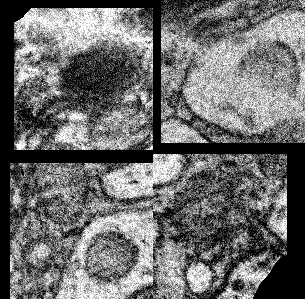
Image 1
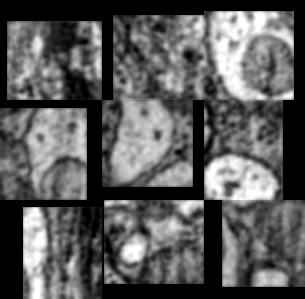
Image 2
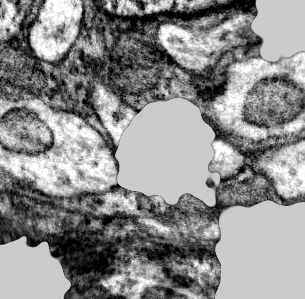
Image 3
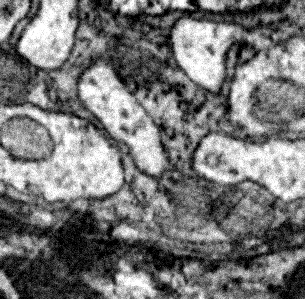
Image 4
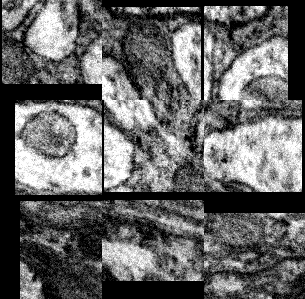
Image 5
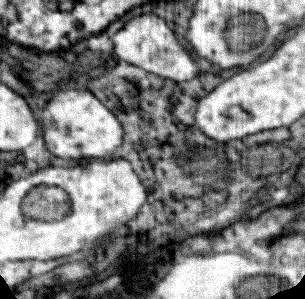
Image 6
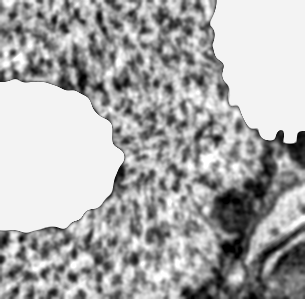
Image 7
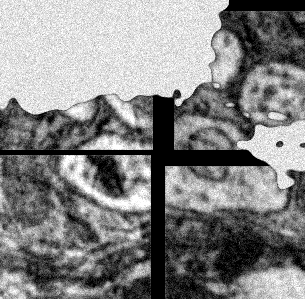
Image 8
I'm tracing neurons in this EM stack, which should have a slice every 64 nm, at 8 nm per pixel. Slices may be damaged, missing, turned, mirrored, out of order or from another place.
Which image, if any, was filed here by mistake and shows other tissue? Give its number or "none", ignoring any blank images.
7

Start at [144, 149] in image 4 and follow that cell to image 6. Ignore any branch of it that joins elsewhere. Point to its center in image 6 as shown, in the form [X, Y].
[77, 124]

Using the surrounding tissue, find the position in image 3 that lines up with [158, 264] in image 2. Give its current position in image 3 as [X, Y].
[145, 52]

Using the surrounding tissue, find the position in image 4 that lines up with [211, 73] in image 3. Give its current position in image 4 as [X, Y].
[211, 71]

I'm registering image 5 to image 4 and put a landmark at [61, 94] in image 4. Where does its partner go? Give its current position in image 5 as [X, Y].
[72, 76]

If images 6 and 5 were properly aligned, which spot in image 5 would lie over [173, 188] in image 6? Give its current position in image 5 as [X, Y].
[154, 186]

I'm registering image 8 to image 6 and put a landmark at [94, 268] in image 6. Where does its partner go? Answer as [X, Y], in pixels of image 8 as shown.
[204, 236]

